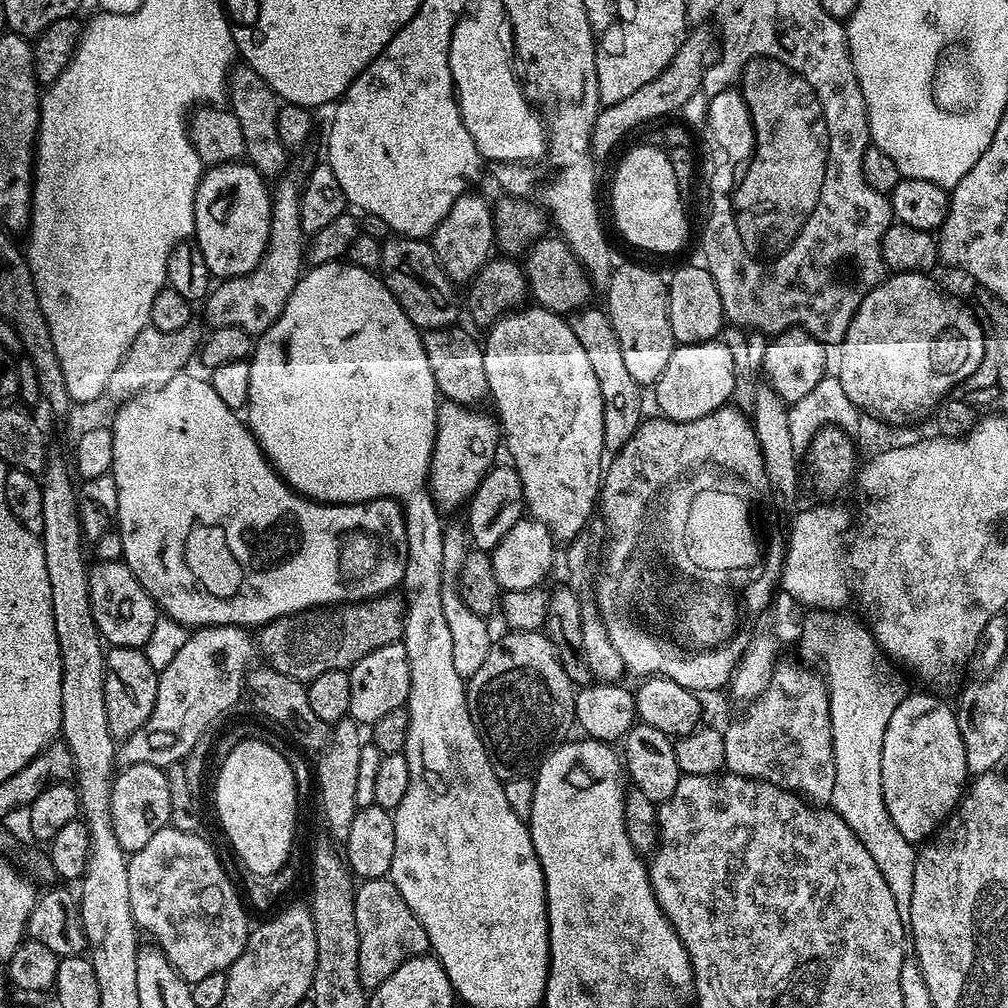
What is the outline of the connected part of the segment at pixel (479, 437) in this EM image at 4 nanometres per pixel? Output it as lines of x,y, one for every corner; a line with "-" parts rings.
444,400
436,419
433,461
448,460
448,504
452,508
467,505
484,475
497,463
496,447
501,447
502,432
491,415
483,416
475,407

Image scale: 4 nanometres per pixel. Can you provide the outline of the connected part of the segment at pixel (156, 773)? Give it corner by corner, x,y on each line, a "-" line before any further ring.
129,764
115,777
112,783
112,821
125,853
142,850
158,830
169,827
171,819
170,782
165,769
149,764

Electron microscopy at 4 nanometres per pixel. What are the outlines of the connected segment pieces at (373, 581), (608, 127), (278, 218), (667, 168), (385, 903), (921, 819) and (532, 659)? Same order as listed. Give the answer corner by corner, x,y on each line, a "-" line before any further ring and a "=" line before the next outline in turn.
181,374
170,378
170,382
162,388
156,388
153,392
144,392
141,396
133,396
122,405
115,409
116,421
110,424
113,436
116,439
117,446
115,450
115,460
112,463
111,476
116,479
118,486
118,531
122,538
122,546
124,547
125,564
130,566
130,570
134,570
134,574
138,578
138,582
142,582
142,586
150,594
150,598
156,603
157,609
165,617
176,620
184,625
188,630
198,628
210,628
216,626
226,626
234,624
237,628
245,630
256,630
265,624
273,623
281,620
283,616
295,616
297,612
307,612
310,608
322,608
333,604
351,604
353,602
367,602
376,599
378,596
387,596
393,590
399,589
404,582
404,571
406,570
406,562
408,561
408,531
409,525
406,523
406,513
394,500
369,500
366,504
322,504
318,500
310,500
307,496
299,495
292,491
292,487
288,485
288,481
280,476
280,473
273,468
263,449
260,448
256,437
252,435
251,428
243,419
240,420
237,413
230,406
226,406
226,402
222,402
222,398
218,398
218,390
214,390
211,379
200,376
188,376
189,374
=
693,27
680,41
680,48
674,54
670,67
662,70
658,78
646,82
646,86
641,86
639,90
634,90
630,98
622,98
622,102
601,107
591,134
591,151
596,154
608,152
631,128
636,128
639,124
654,119
655,116
668,116
671,112
679,113
685,101
685,94
695,93
701,87
704,72
712,63
717,48
718,44
711,27
=
284,174
275,181
272,197
272,221
268,249
259,267
246,276
236,276
233,280
219,281
209,291
203,305
204,316
212,328
238,326
242,330
259,334
265,332
286,310
290,294
306,268
306,234
302,230
300,213
301,181
=
640,144
621,158
612,176
612,216
616,219
617,230
634,247
644,252
676,252
688,240
688,216
684,213
684,200
680,197
676,168
668,157
671,155
663,147
653,144
=
391,879
366,880
355,889
356,894
356,925
360,939
358,954
358,970
360,982
365,989
379,988
402,962
412,956
422,956
429,951
426,930
422,930
422,922
406,906
406,898
398,894
398,886
=
905,695
895,707
887,722
882,746
882,794
887,813
907,841
915,844
929,839
956,810
965,791
969,770
966,766
965,747
952,706
928,695
=
515,630
505,631
505,636
493,643
490,654
486,654
486,662
482,662
482,666
478,669
478,674
467,677
466,691
468,693
468,709
472,715
474,726
478,730
478,734
484,743
484,749
488,752
488,757
492,763
492,768
501,780
514,780
518,776
528,776
539,765
545,752
549,751
553,746
567,741
570,733
568,731
574,728
576,724
576,694
577,689
574,687
572,680
566,674
566,670
560,661
560,653
555,644
548,639
543,631
539,632
517,632

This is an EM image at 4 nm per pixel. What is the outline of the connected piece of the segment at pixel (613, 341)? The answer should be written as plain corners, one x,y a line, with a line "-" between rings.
585,306
574,311
570,316
572,329
576,332
578,342
582,342
582,350
586,350
590,358
590,367
594,370
594,378
598,378
598,390
602,390
602,438
605,453
615,454
630,441
638,430
642,414
640,414
641,385
630,378
622,359
622,346
618,346
618,338
614,334
614,326
608,321
607,311
603,307

